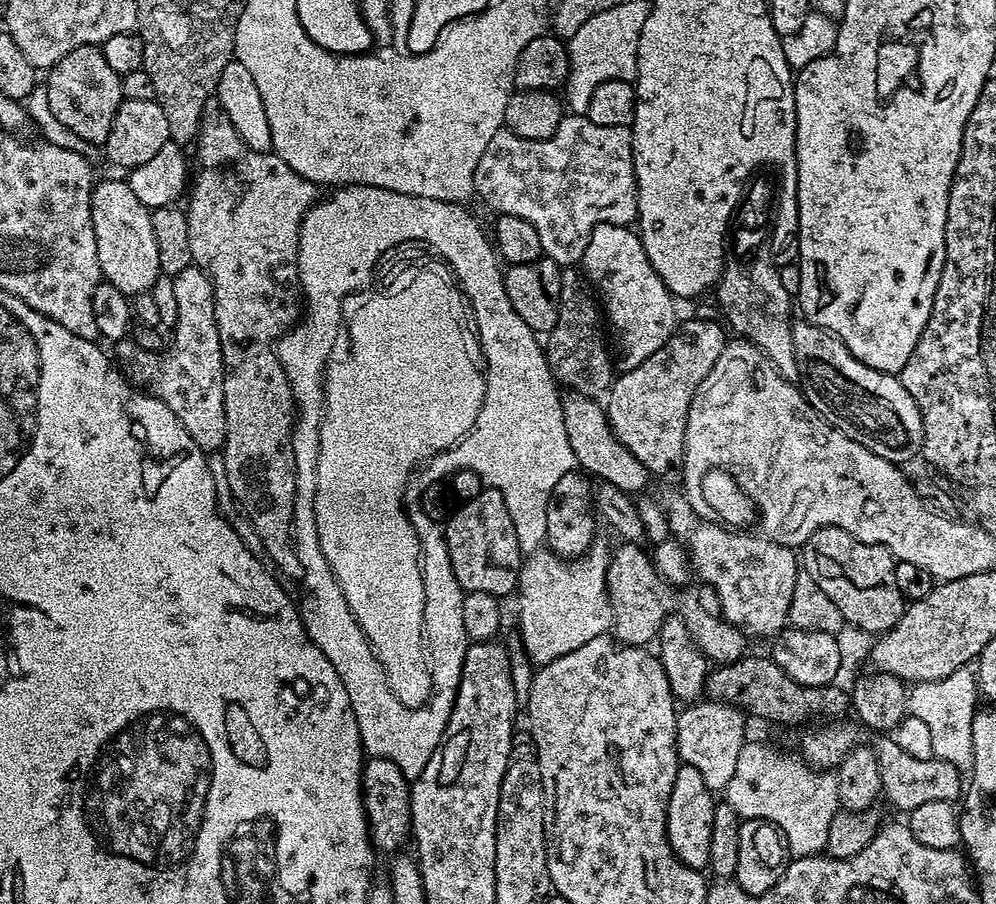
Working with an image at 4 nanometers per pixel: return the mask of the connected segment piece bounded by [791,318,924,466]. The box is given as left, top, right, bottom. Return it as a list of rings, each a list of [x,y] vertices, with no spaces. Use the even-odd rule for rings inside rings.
[[[796,318],[791,321],[792,336],[794,342],[794,357],[797,358],[799,370],[798,384],[804,397],[808,399],[808,405],[817,414],[836,428],[846,434],[846,438],[854,438],[866,450],[878,454],[878,458],[886,458],[892,464],[904,466],[907,460],[921,455],[924,447],[924,427],[922,426],[922,414],[910,398],[906,386],[893,373],[879,372],[854,358],[850,350],[840,341],[833,332],[814,326],[808,320]]]

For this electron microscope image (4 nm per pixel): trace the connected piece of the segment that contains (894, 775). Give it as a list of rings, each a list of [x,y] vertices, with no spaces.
[[[890,738],[881,740],[884,741],[878,746],[875,745],[874,748],[880,767],[880,790],[883,799],[888,799],[894,807],[901,808],[901,813],[912,812],[926,802],[946,802],[947,800],[956,802],[961,799],[961,769],[948,761],[937,758],[930,760],[913,758],[911,754],[906,754],[906,750],[898,747],[898,742],[894,742]]]

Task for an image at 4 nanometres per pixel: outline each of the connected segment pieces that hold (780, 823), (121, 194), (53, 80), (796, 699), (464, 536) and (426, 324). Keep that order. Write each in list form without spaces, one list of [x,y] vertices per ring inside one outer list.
[[[745,743],[726,789],[726,803],[734,806],[741,821],[769,820],[784,835],[789,853],[799,858],[825,851],[831,820],[841,803],[835,775],[817,770],[796,756],[783,756],[768,744]]]
[[[127,179],[104,180],[92,189],[92,221],[94,222],[94,238],[98,242],[98,262],[103,279],[107,283],[118,286],[122,294],[134,298],[139,292],[147,292],[162,275],[158,262],[158,245],[154,240],[154,229],[151,225],[152,213],[138,198],[134,198],[134,190],[130,190]]]
[[[91,44],[70,50],[66,58],[52,65],[47,76],[46,97],[54,118],[67,129],[74,130],[75,134],[90,145],[104,145],[114,122],[114,114],[118,114],[118,106],[124,95],[120,85],[122,77],[110,70],[103,51]]]
[[[744,654],[732,663],[713,667],[709,671],[706,696],[709,700],[720,700],[723,704],[735,704],[749,717],[761,716],[776,724],[807,725],[809,722],[828,722],[843,717],[840,715],[849,711],[849,693],[836,687],[832,684],[821,688],[802,686],[794,682],[794,678],[790,678],[790,674],[786,674],[786,670],[778,667],[767,655]]]
[[[484,486],[477,497],[463,501],[459,507],[448,524],[443,525],[454,578],[458,578],[465,592],[481,592],[497,598],[511,597],[518,588],[522,553],[518,534],[514,534],[514,522],[510,522],[506,498],[502,498],[498,489]]]
[[[436,264],[420,268],[420,272],[412,276],[412,284],[408,284],[408,288],[400,292],[400,296],[384,296],[384,300],[372,300],[372,304],[368,304],[368,308],[364,308],[364,312],[356,316],[356,324],[352,324],[352,333],[346,340],[348,344],[352,344],[348,360],[342,361],[341,364],[329,363],[324,374],[324,421],[320,427],[314,490],[314,518],[318,522],[318,546],[322,546],[322,554],[326,554],[330,570],[334,570],[334,578],[358,626],[364,631],[364,637],[371,645],[373,654],[378,658],[394,698],[398,698],[398,702],[402,702],[402,706],[407,708],[421,708],[432,696],[432,666],[424,639],[424,583],[420,569],[420,539],[405,509],[404,491],[417,468],[431,456],[436,456],[452,445],[460,443],[465,434],[472,429],[472,416],[476,416],[476,408],[480,408],[480,376],[472,372],[472,364],[468,364],[468,356],[464,356],[464,344],[460,344],[460,328],[456,328],[456,292],[452,292],[452,284],[448,284],[448,272],[444,272],[444,268],[436,268]]]

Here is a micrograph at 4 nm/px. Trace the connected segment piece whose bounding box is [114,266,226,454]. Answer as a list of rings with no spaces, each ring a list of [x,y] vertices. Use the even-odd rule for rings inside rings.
[[[191,266],[174,277],[175,299],[178,301],[178,318],[174,331],[170,336],[170,346],[163,351],[151,352],[138,346],[130,338],[115,341],[114,360],[124,379],[149,396],[155,396],[182,422],[186,434],[194,438],[194,442],[205,454],[219,452],[226,442],[226,402],[224,401],[224,359],[222,358],[222,342],[218,338],[218,322],[214,318],[214,302],[212,301],[212,279],[200,268]]]

